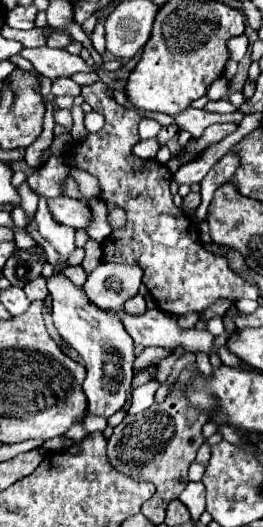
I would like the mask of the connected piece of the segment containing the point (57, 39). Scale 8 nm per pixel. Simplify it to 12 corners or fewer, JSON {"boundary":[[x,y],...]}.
{"boundary":[[43,27],[47,33],[47,47],[65,49],[73,43],[73,37],[61,31],[51,31]]}

